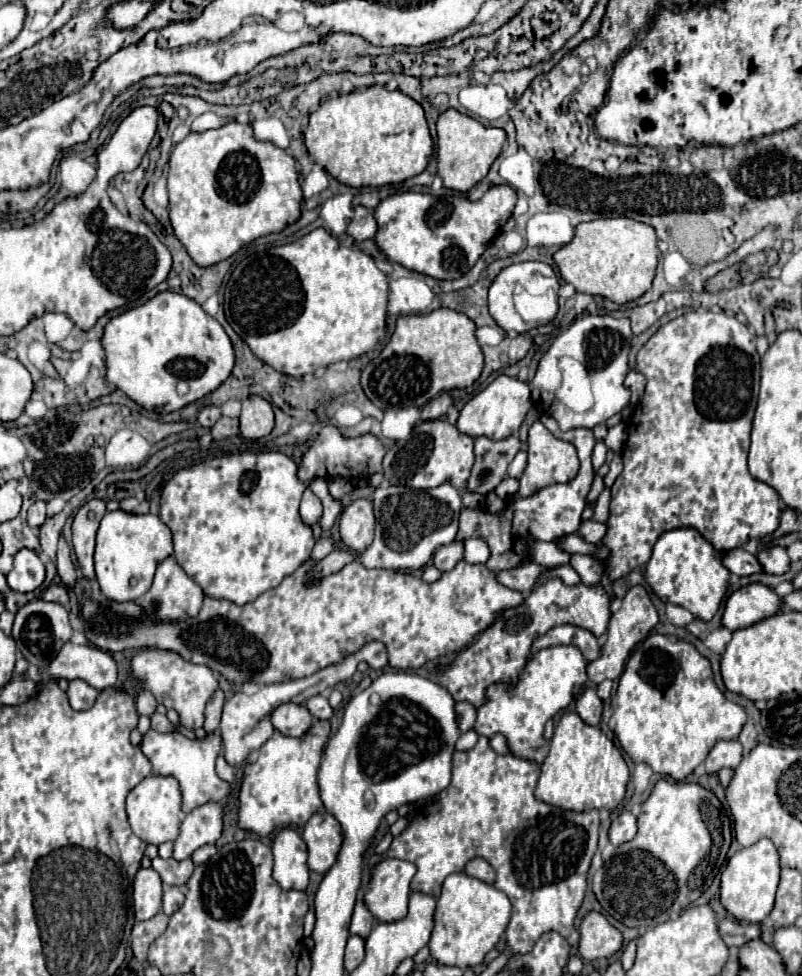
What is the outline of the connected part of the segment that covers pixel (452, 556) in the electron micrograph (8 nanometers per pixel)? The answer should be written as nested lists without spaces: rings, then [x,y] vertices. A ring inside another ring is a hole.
[[[451,542],[449,546],[441,546],[441,548],[435,552],[433,562],[435,562],[435,566],[437,566],[441,572],[447,572],[447,570],[451,570],[461,558],[463,558],[463,544],[461,544],[461,542]]]

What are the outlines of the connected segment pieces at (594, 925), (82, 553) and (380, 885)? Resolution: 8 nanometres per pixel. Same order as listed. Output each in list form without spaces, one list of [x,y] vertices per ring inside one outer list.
[[[589,912],[581,922],[579,956],[583,960],[599,960],[617,954],[623,948],[623,934],[611,926],[603,914]]]
[[[89,500],[79,508],[73,520],[73,548],[79,562],[79,570],[83,578],[93,580],[93,552],[95,552],[95,530],[99,528],[101,518],[105,516],[103,500]]]
[[[385,858],[371,868],[363,884],[363,902],[379,922],[397,922],[407,914],[409,884],[415,876],[415,864],[397,858]]]

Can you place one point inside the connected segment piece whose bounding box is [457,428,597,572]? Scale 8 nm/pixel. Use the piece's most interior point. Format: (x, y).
(555, 511)

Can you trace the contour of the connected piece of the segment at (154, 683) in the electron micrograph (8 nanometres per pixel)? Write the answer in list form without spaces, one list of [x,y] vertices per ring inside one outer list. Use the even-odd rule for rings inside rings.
[[[145,648],[133,658],[131,670],[133,670],[133,678],[141,682],[145,688],[149,688],[159,704],[163,704],[165,708],[173,708],[179,714],[185,728],[193,730],[203,726],[205,704],[211,698],[211,694],[219,688],[217,678],[207,666],[187,662],[177,652],[171,650]]]

